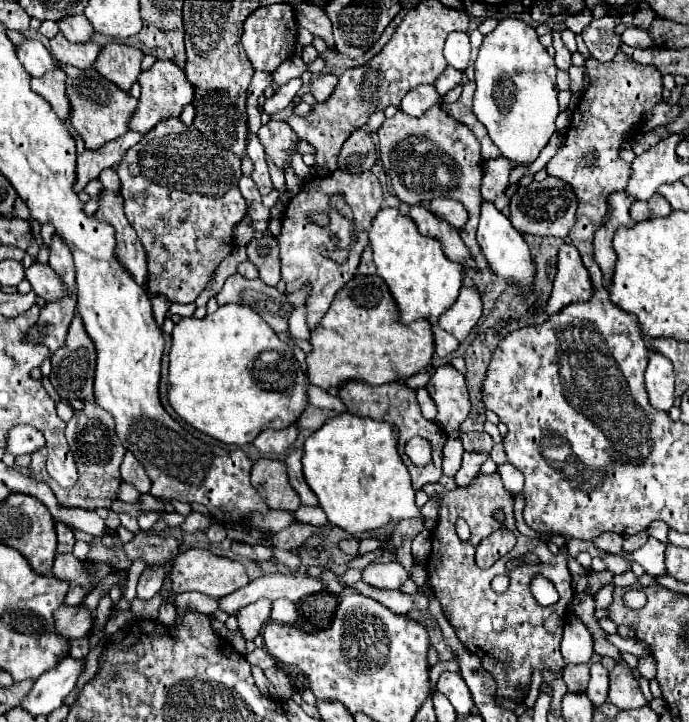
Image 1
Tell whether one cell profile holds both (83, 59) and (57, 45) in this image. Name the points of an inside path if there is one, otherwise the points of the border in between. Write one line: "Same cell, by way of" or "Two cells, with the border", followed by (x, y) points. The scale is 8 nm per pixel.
Same cell, by way of (70, 53)

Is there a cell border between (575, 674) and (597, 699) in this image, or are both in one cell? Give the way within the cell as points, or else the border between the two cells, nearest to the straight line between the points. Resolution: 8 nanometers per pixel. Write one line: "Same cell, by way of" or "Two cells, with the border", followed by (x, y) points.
Two cells, with the border (586, 692), (591, 675), (590, 664)

